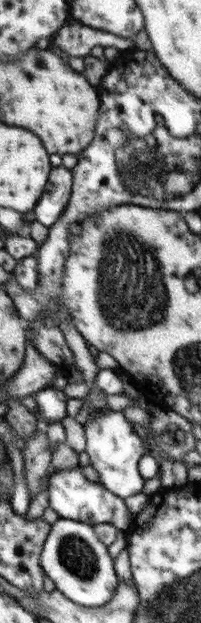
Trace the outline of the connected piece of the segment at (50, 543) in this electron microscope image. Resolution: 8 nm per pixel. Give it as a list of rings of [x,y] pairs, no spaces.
[[[60,517],[52,524],[40,555],[40,565],[65,597],[83,606],[105,605],[115,595],[119,584],[108,546],[99,540],[93,525],[80,521]]]

